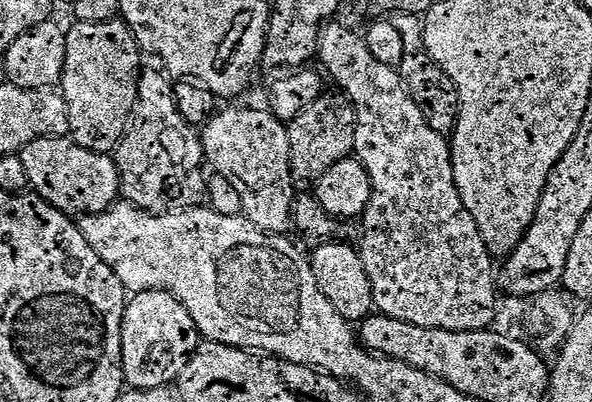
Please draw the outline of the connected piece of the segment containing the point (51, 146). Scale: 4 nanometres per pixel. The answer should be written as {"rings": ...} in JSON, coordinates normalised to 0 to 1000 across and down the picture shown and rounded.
{"rings":[[[78,341],[52,351],[32,388],[46,425],[47,463],[93,520],[118,540],[182,525],[204,485],[204,423],[189,383],[140,371],[117,341]]]}

